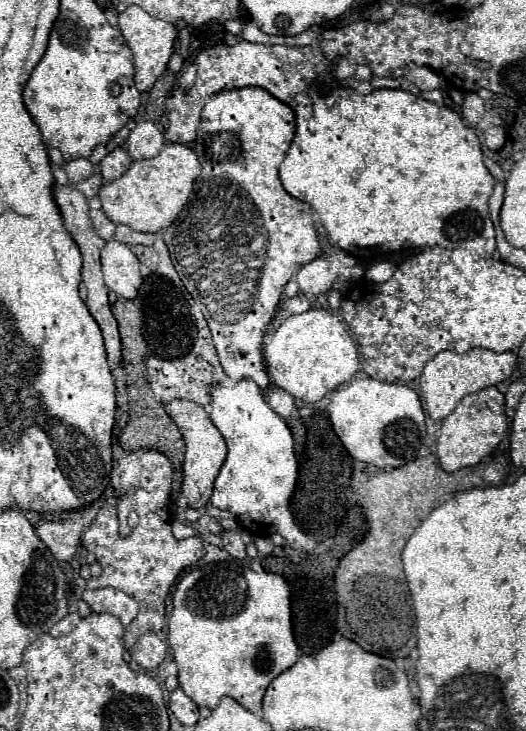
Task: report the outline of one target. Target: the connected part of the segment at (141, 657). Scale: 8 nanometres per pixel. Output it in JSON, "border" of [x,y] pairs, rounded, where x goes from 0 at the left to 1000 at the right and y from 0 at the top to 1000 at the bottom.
{"border":[[[281,863],[274,866],[251,885],[251,902],[270,912],[270,915],[293,915],[312,904],[316,896],[316,882],[312,877],[300,874],[297,866]]]}

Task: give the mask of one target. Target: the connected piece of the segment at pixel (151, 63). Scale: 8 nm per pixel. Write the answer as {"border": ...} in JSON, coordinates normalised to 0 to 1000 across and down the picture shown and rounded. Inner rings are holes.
{"border":[[[251,7],[240,15],[232,15],[224,21],[224,37],[240,53],[240,62],[247,64],[251,75],[255,75],[255,89],[259,89],[259,119],[262,124],[281,124],[297,108],[316,97],[319,92],[319,81],[327,75],[327,62],[338,52],[338,41],[323,31],[281,21],[274,12]]]}

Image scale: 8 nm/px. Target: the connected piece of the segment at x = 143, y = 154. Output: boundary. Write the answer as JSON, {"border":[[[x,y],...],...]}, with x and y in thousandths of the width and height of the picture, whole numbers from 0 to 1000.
{"border":[[[270,166],[262,168],[243,187],[243,209],[251,212],[251,218],[285,218],[297,215],[300,207],[312,198],[312,187],[300,179],[297,168],[289,166]]]}

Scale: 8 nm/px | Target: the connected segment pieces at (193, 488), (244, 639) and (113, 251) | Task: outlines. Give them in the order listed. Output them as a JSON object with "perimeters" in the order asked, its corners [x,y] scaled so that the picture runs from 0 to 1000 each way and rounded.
{"perimeters":[[[[331,546],[323,549],[316,557],[316,565],[331,573],[335,584],[342,587],[346,598],[350,598],[352,620],[346,677],[357,683],[357,691],[365,696],[388,696],[399,685],[399,677],[407,672],[407,655],[430,628],[430,606],[418,595],[418,590],[403,581],[392,560],[369,549],[354,549],[354,546]]],[[[449,767],[395,770],[365,778],[335,798],[327,814],[327,839],[319,844],[319,882],[338,912],[342,943],[376,964],[407,970],[430,951],[479,975],[494,973],[510,934],[555,912],[572,896],[559,877],[548,798],[513,781],[464,778]]],[[[205,330],[194,338],[190,360],[194,360],[198,387],[209,398],[217,398],[224,406],[236,409],[259,406],[262,393],[270,387],[266,363],[255,346],[236,332]]]]}

